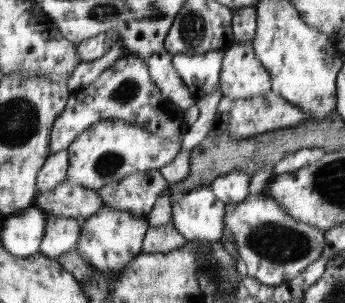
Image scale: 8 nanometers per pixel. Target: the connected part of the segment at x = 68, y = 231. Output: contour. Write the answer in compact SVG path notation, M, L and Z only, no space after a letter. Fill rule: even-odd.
M48 214L46 221L46 235L43 236L39 253L47 258L58 259L65 251L73 250L82 235L80 220Z

